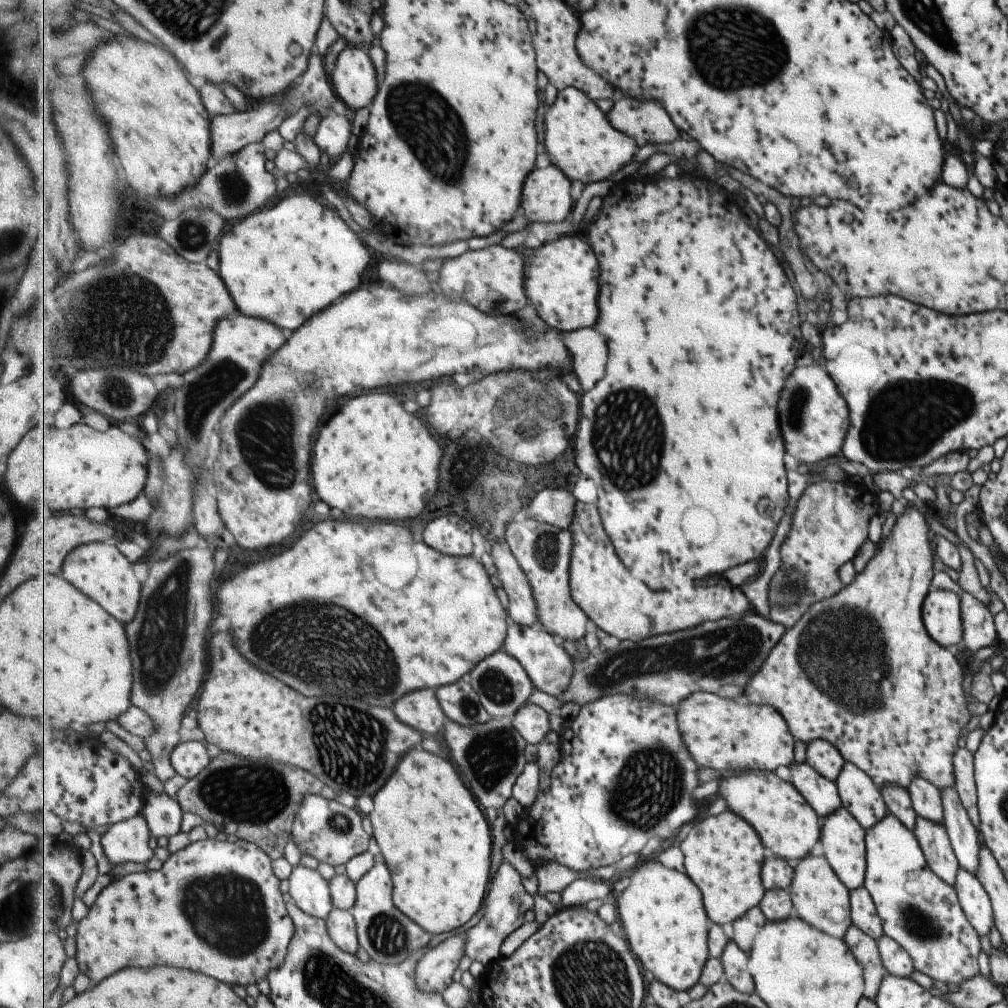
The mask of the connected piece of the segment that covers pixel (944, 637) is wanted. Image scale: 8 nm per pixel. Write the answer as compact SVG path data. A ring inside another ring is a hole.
M928 590L921 605L926 633L947 648L962 640L960 597L952 590Z

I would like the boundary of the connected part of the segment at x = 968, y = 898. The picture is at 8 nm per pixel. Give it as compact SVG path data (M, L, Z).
M958 866L952 887L969 924L979 936L987 935L994 920L989 899L977 877Z

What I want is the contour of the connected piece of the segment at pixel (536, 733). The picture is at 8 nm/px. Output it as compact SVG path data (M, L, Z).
M527 703L513 714L510 723L515 725L525 742L537 745L545 740L545 736L551 730L549 720L552 719L545 708Z

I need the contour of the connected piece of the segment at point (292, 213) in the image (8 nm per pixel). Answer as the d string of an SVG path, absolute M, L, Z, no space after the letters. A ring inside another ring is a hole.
M297 194L269 209L245 217L225 233L217 249L221 256L219 274L227 280L237 310L250 317L277 322L283 330L297 330L313 314L325 310L343 294L361 286L361 274L369 266L369 250L345 220L313 196Z

